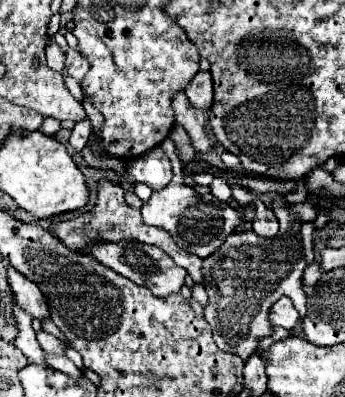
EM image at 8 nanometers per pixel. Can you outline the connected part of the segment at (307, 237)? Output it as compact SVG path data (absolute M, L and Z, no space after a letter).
M314 221L304 223L301 228L301 242L303 244L304 256L307 266L311 265L314 261L313 253L313 232L315 230Z

